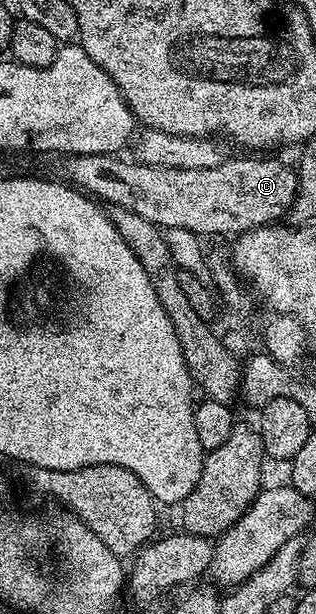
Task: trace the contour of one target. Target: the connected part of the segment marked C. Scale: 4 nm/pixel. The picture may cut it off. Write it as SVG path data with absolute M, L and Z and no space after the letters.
M55 153L52 154L48 158L49 165L51 168L54 169L57 174L60 175L62 178L68 179L74 186L80 187L82 190L85 190L88 194L94 195L100 202L106 203L105 201L110 201L108 204L110 206L119 208L119 209L126 209L127 211L135 211L135 215L140 215L142 219L147 219L147 223L151 223L152 225L156 225L160 227L162 230L168 231L170 229L186 229L187 231L191 231L198 235L205 235L205 233L233 233L232 235L240 235L246 233L249 229L258 229L260 225L272 225L274 223L280 222L282 218L288 214L289 208L293 206L293 200L295 199L295 195L297 194L297 171L296 168L292 164L284 165L281 161L276 161L273 158L273 155L241 155L245 157L233 157L230 159L223 159L221 160L215 167L203 167L203 171L187 171L186 169L172 169L171 167L155 167L154 165L142 165L140 161L136 159L130 159L130 161L124 161L124 156L121 155L114 155L111 153L92 153L91 155L75 155L74 153Z

